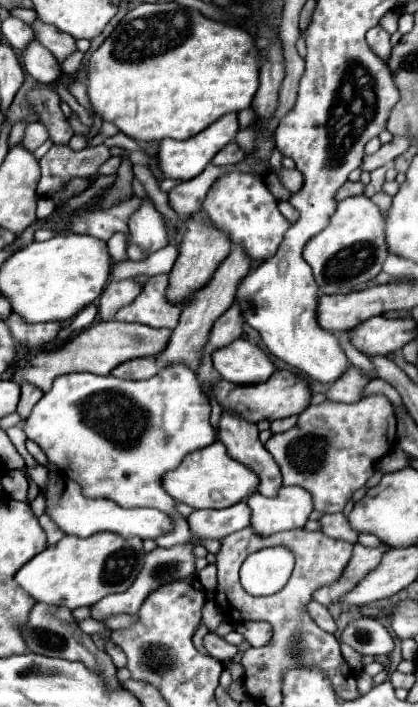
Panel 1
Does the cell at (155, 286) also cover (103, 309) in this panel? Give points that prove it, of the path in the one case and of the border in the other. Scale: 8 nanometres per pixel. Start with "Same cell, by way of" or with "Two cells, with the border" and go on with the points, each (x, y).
Two cells, with the border (115, 320), (116, 313), (122, 307), (126, 307), (126, 305), (134, 301), (139, 292), (142, 292), (143, 285)

